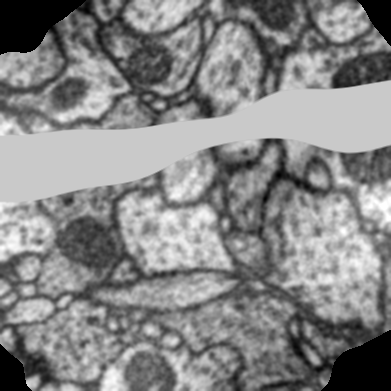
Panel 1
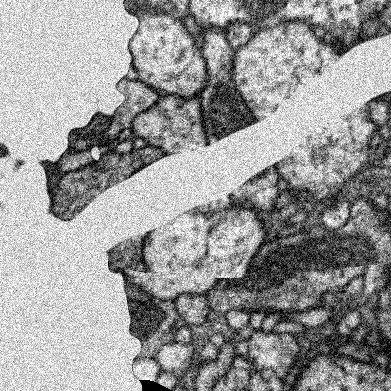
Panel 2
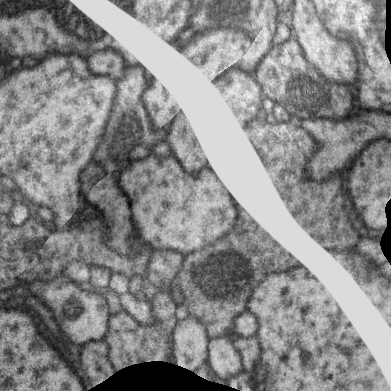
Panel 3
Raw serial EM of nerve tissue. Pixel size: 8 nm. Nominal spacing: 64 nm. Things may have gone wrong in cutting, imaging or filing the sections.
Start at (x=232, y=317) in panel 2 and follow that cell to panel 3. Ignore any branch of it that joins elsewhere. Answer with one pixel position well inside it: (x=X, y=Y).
(x=120, y=284)

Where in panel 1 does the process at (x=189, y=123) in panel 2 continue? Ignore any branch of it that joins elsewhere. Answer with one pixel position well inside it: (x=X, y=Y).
(x=186, y=168)

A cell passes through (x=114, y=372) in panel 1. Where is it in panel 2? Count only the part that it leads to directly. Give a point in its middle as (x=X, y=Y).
(x=276, y=352)

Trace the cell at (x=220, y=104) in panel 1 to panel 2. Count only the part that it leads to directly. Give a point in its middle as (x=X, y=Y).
(x=167, y=62)

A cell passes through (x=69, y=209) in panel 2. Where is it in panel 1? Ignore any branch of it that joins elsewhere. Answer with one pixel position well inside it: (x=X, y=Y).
(x=86, y=250)

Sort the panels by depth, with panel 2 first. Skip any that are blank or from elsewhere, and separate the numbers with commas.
2, 3, 1

